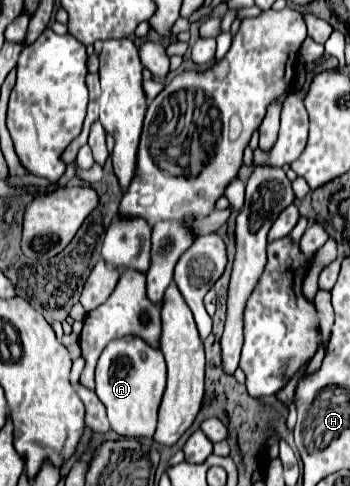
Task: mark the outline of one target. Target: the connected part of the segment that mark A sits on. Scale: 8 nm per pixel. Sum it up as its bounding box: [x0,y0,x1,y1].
[95,336,167,438]

